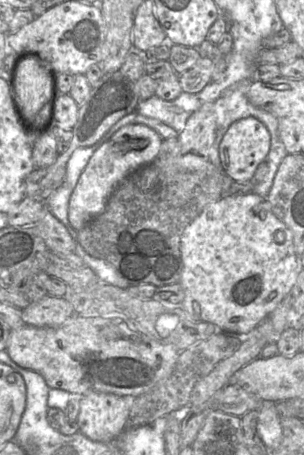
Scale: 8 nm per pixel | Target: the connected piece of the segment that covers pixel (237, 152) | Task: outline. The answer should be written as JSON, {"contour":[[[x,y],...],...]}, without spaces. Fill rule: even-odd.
{"contour":[[[255,117],[233,122],[219,145],[222,172],[234,181],[251,181],[258,165],[268,156],[271,137]]]}

